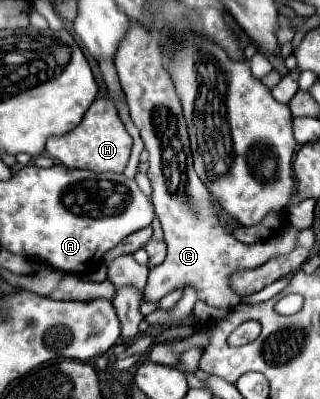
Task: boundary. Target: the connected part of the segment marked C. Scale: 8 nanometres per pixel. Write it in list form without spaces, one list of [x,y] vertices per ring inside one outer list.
[[[139,22],[129,24],[125,38],[121,40],[115,56],[121,88],[127,96],[131,118],[141,132],[145,150],[149,152],[149,180],[153,188],[153,206],[161,222],[167,256],[149,274],[145,286],[145,298],[159,302],[169,292],[191,286],[197,298],[215,308],[235,308],[241,296],[231,288],[231,276],[241,270],[253,270],[265,264],[269,258],[291,252],[297,244],[301,230],[289,226],[283,228],[277,238],[243,244],[239,242],[219,218],[219,208],[207,188],[201,184],[193,170],[193,158],[189,150],[189,136],[183,118],[181,100],[175,92],[173,80],[163,66],[163,54],[159,50],[157,36],[147,32]]]

